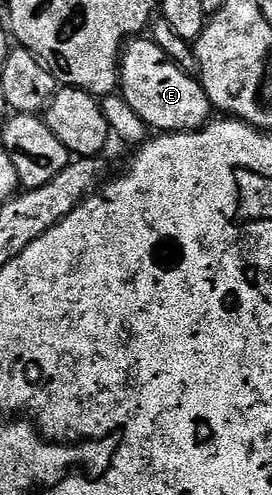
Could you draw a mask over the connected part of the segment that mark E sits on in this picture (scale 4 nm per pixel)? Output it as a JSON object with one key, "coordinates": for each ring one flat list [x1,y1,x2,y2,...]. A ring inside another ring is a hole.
{"coordinates":[[149,36,134,37,124,47,119,59,119,93,153,132,180,134,199,130,215,110,200,81,181,70]]}

